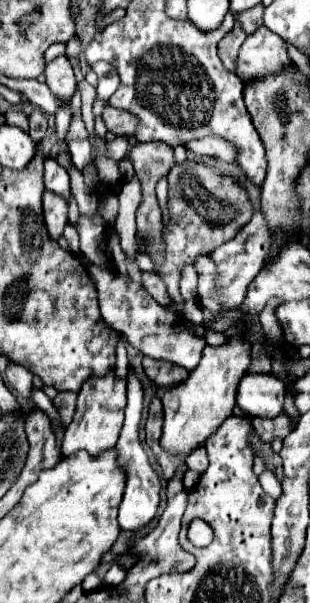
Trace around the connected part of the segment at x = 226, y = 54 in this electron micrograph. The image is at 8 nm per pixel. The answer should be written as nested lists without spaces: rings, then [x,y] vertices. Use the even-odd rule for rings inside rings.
[[[236,22],[234,30],[218,44],[218,54],[220,54],[220,58],[222,58],[222,62],[228,70],[234,70],[234,64],[236,64],[236,58],[238,58],[238,48],[244,42],[244,36],[246,34],[244,34],[242,26]]]

